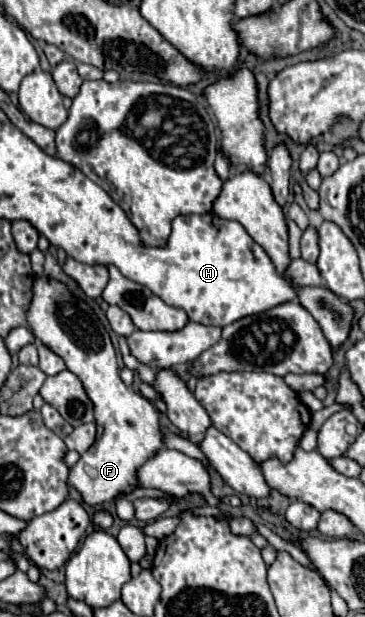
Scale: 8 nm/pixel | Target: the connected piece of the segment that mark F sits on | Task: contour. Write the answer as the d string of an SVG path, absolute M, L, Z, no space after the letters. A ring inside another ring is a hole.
M48 277L34 281L34 299L28 309L28 329L64 359L66 367L78 375L90 401L94 403L94 419L98 427L96 441L70 469L68 485L76 487L88 505L100 505L122 493L130 493L138 487L138 469L164 445L158 409L146 397L134 393L134 389L122 383L116 351L112 349L106 329L94 311L86 303L78 303L62 283Z

